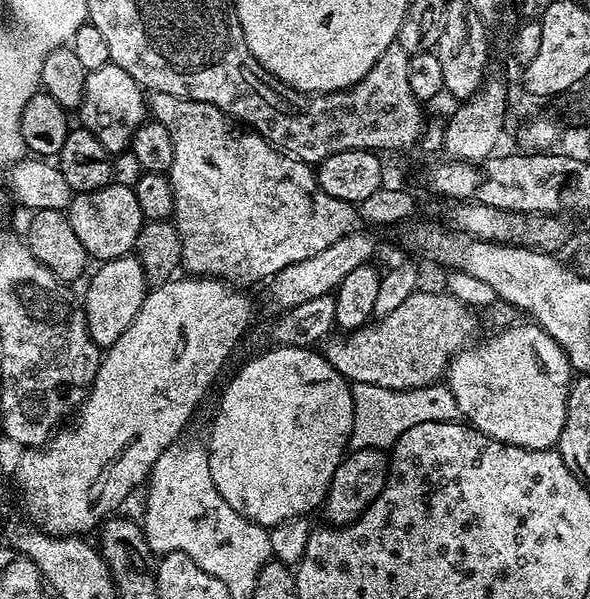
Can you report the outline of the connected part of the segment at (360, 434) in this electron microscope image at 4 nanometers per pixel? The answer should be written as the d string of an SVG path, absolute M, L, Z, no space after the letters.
M437 382L408 391L392 391L388 387L358 383L352 387L354 422L349 447L351 449L390 448L411 426L432 421L457 421L461 415L454 394L447 383Z

